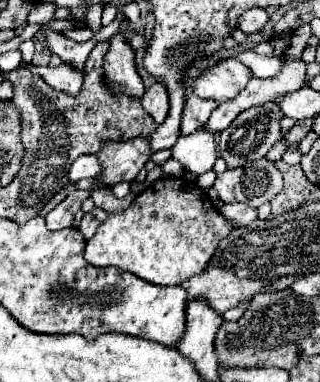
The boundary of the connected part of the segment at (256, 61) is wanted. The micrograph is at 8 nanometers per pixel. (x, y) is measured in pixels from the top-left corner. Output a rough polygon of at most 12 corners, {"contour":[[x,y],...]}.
{"contour":[[238,51],[236,59],[262,79],[278,73],[282,57]]}

